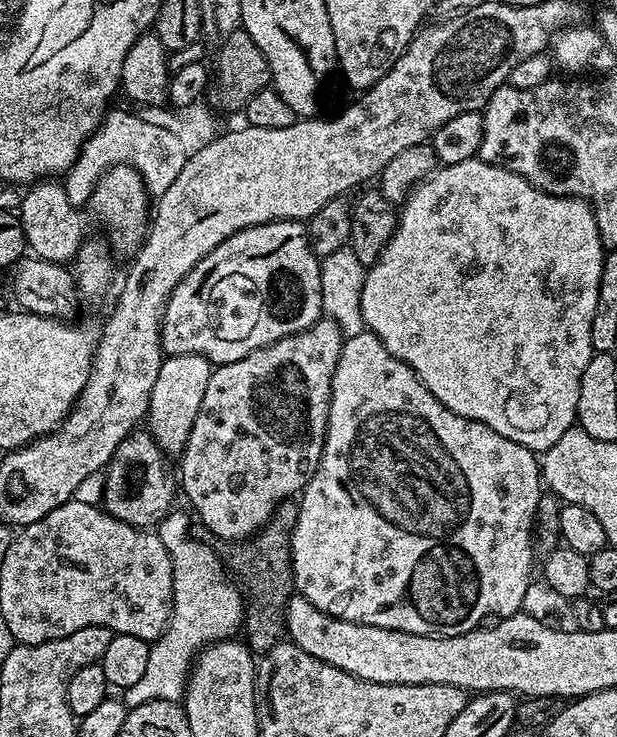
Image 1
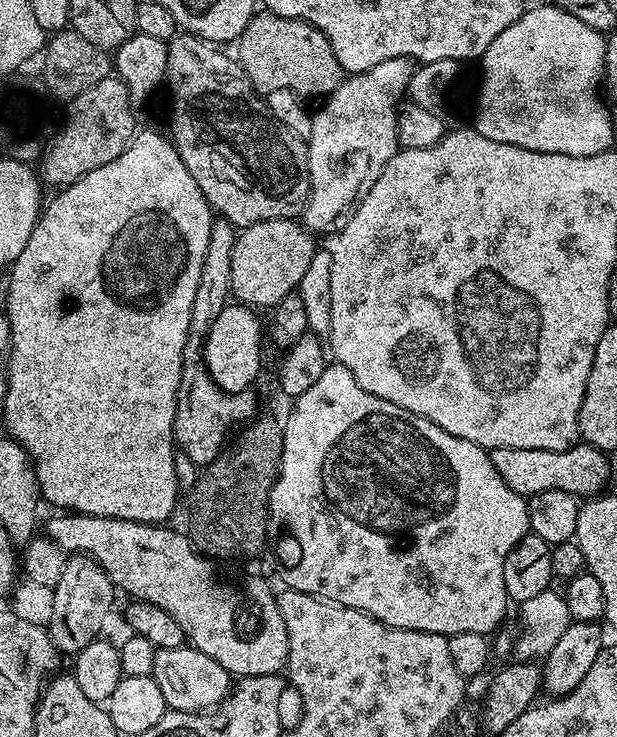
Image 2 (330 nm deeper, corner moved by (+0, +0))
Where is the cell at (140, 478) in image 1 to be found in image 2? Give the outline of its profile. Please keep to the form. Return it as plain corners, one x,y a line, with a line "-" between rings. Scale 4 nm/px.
83,554
69,555
53,590
53,618
48,626
49,632
59,653
75,656
99,637
118,590
100,564
91,556

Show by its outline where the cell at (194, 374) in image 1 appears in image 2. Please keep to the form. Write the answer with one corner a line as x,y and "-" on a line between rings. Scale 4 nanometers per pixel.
230,302
214,318
214,326
210,326
210,334
204,343
204,364
208,368
210,378
222,390
227,392
247,392
252,383
260,376
260,347
266,340
266,332
260,329
260,320
249,305

